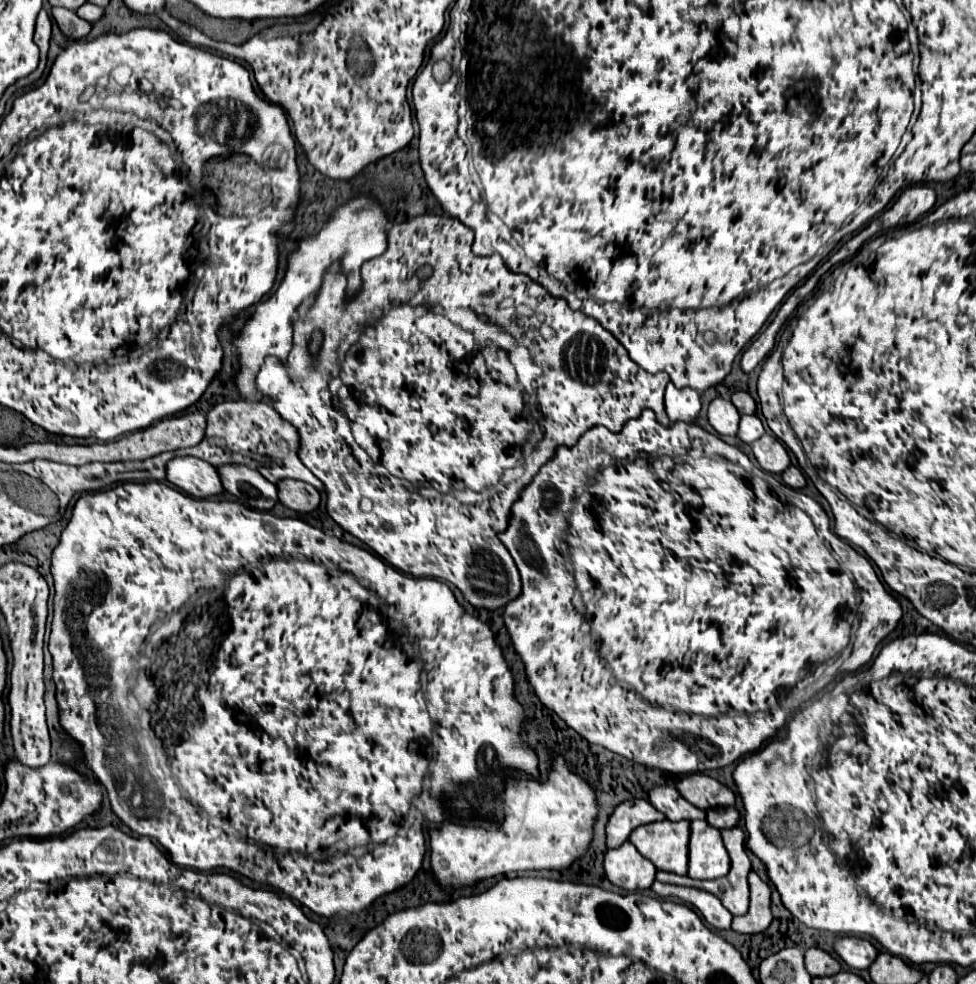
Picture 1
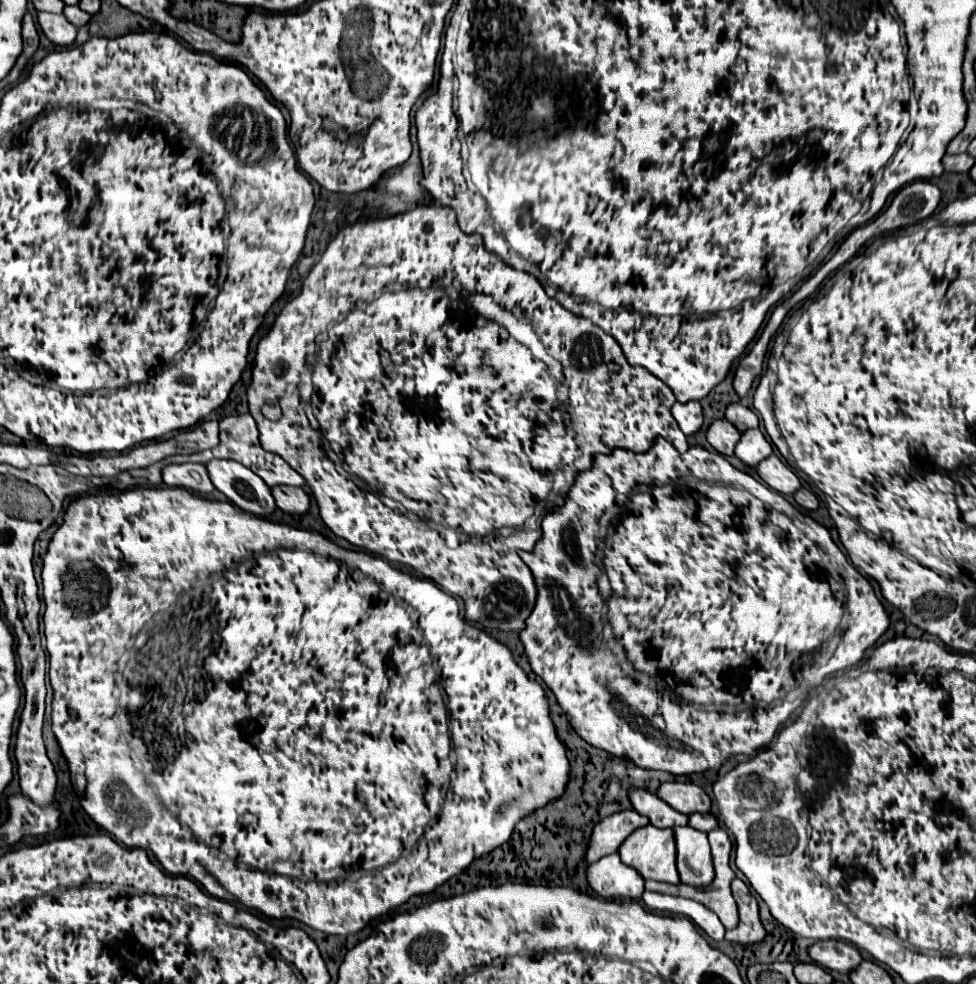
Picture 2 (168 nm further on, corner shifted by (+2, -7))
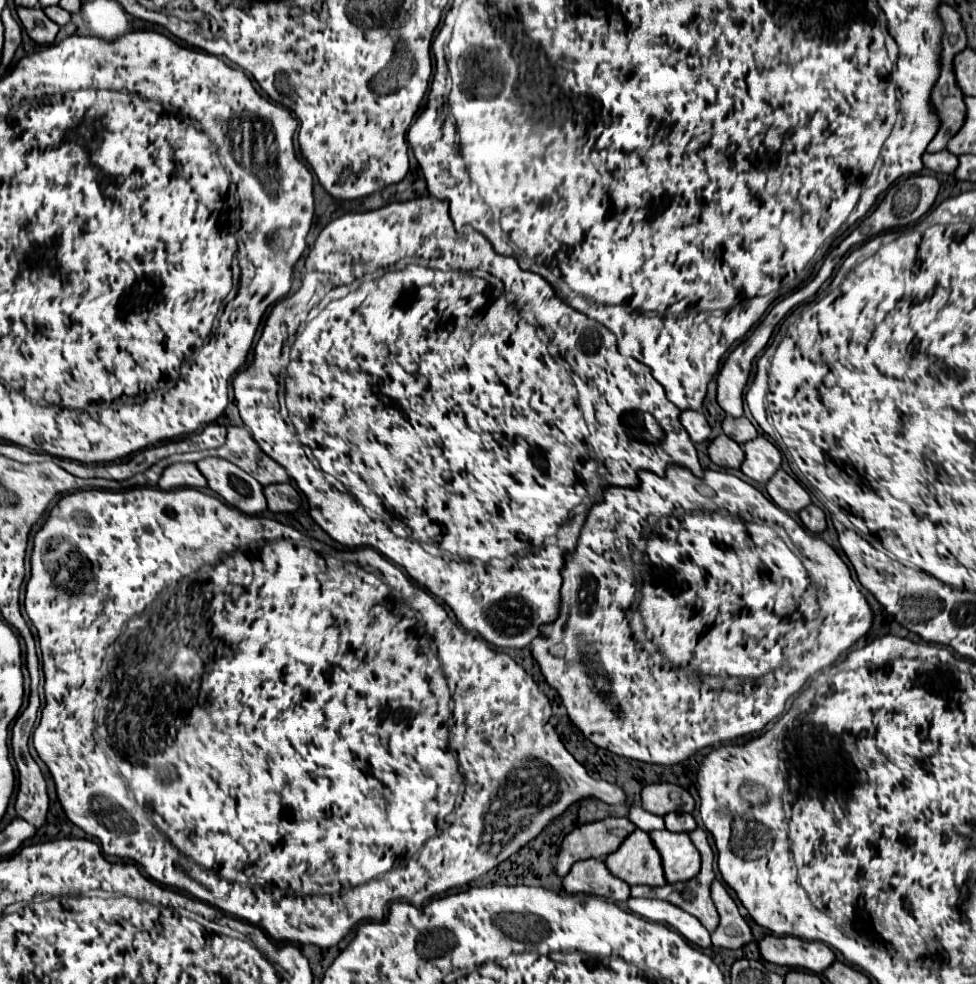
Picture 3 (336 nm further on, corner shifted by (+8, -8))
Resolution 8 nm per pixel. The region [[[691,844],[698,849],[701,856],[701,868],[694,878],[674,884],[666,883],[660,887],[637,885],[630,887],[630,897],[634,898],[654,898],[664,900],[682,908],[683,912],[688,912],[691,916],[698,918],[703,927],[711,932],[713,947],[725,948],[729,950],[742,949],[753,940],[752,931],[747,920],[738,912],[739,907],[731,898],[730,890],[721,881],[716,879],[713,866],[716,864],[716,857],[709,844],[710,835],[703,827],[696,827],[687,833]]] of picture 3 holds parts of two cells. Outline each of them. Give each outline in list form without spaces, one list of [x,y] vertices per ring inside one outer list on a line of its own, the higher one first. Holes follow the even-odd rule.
[[[696,827],[695,830],[691,830],[687,834],[690,837],[691,844],[694,844],[694,847],[698,849],[701,856],[701,868],[698,874],[694,878],[691,878],[691,880],[675,882],[674,884],[666,883],[660,887],[645,885],[632,886],[630,887],[630,897],[654,898],[675,904],[678,908],[682,908],[683,912],[688,912],[691,916],[698,918],[708,932],[714,932],[719,923],[718,911],[716,911],[714,902],[712,902],[710,897],[710,885],[716,879],[716,873],[713,869],[713,866],[716,864],[715,853],[709,844],[710,835],[703,827]]]
[[[718,879],[710,885],[710,897],[718,911],[719,923],[711,932],[713,947],[729,950],[742,949],[753,940],[752,931],[747,920],[738,912],[739,907],[731,898],[730,890]]]

